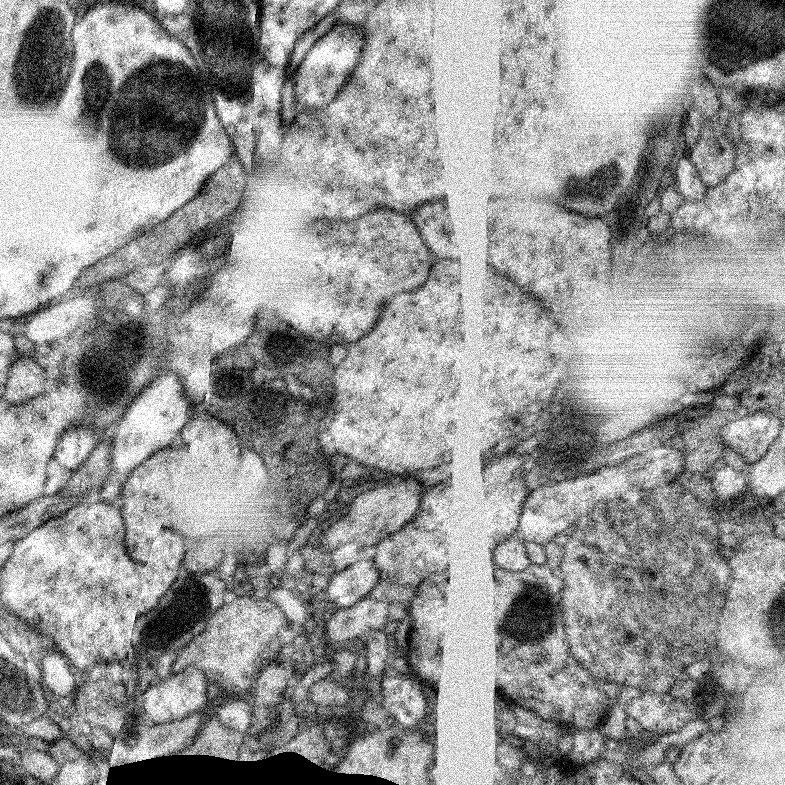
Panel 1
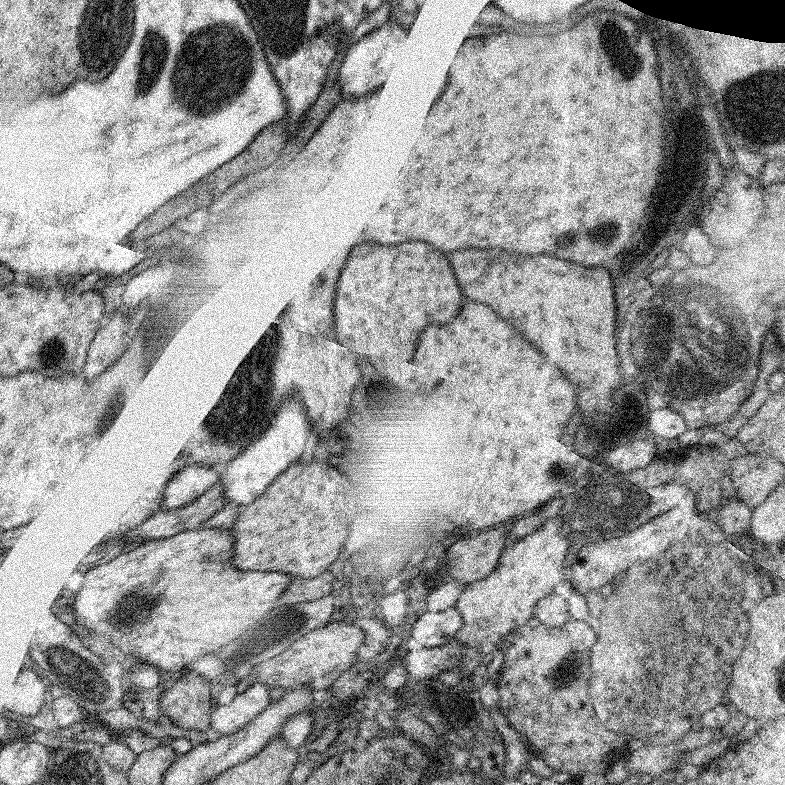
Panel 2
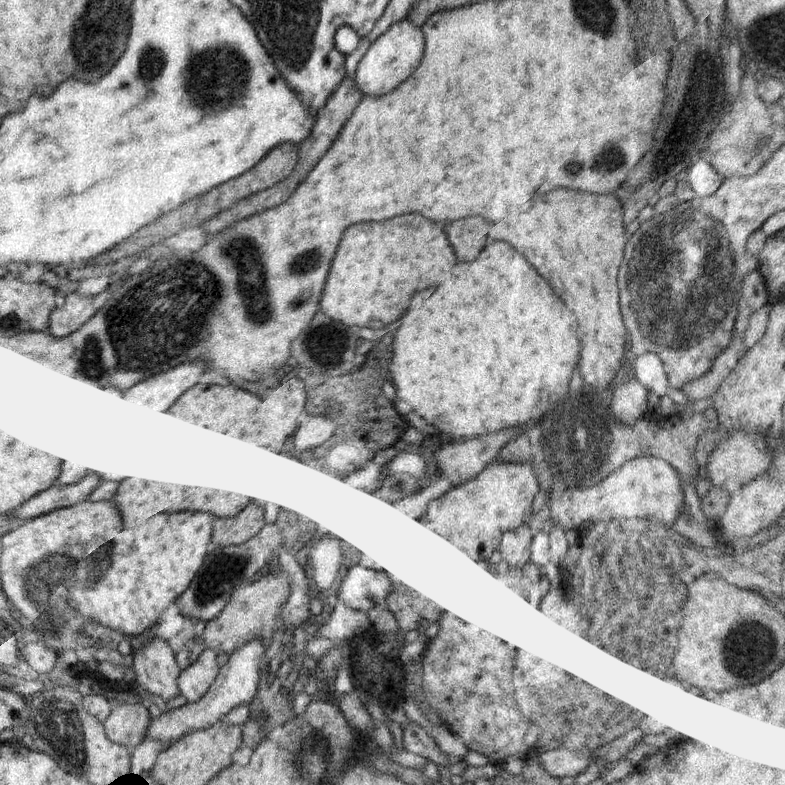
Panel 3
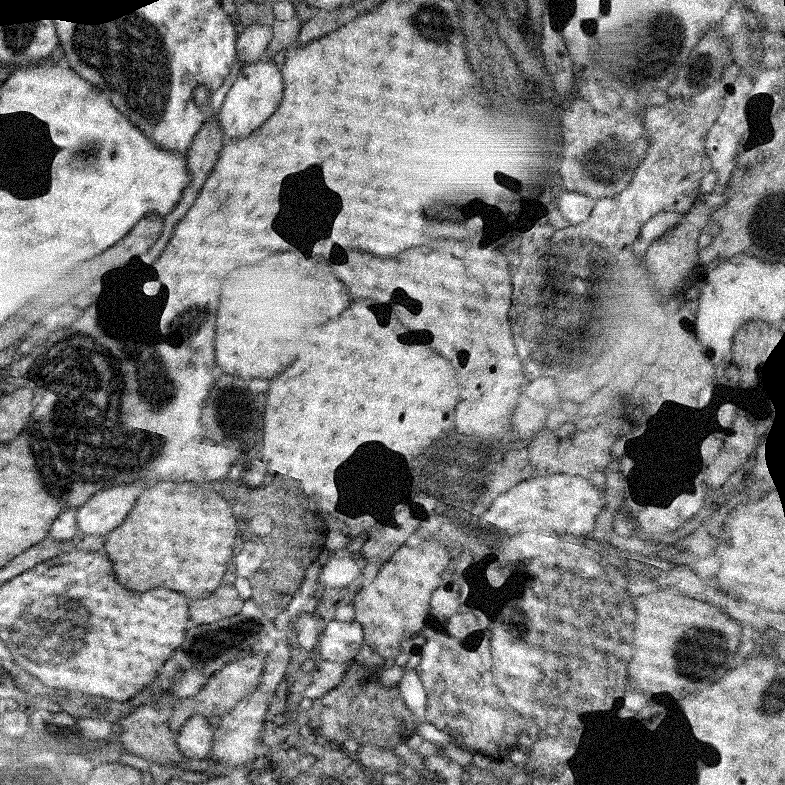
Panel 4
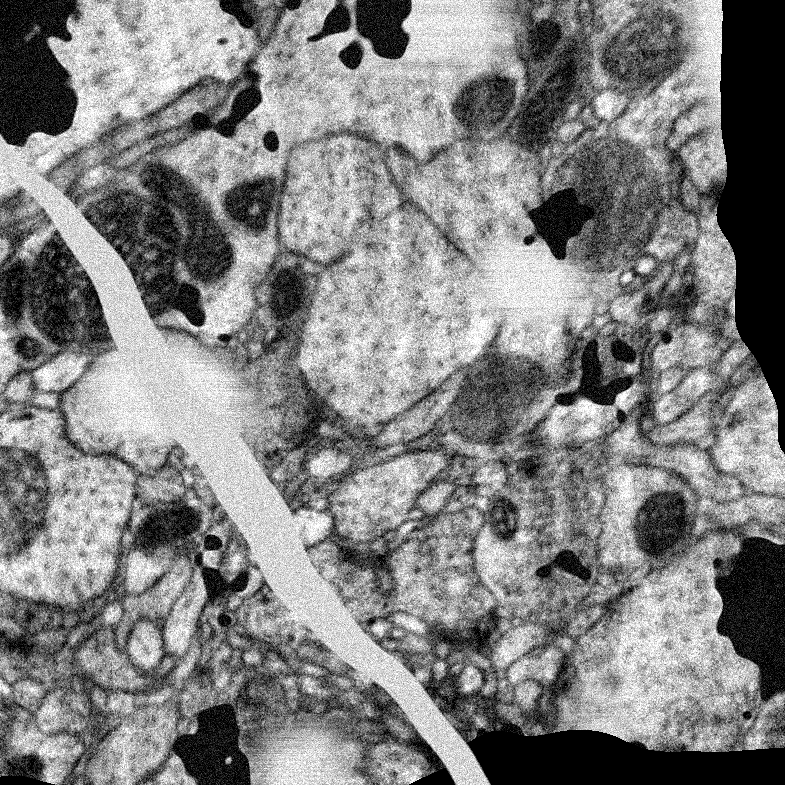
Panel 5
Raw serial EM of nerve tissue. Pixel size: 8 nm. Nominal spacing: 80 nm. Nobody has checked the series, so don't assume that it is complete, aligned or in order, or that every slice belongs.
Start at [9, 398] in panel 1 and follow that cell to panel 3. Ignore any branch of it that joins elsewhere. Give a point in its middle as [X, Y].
[68, 317]

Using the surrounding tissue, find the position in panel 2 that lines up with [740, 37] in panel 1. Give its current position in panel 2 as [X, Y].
[772, 112]

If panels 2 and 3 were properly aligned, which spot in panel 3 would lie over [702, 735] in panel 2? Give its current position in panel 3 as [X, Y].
[641, 740]

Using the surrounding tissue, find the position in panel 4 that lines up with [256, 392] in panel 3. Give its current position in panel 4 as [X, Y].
[213, 487]

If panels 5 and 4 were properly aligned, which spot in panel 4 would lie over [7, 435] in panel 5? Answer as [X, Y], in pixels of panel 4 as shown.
[51, 579]

